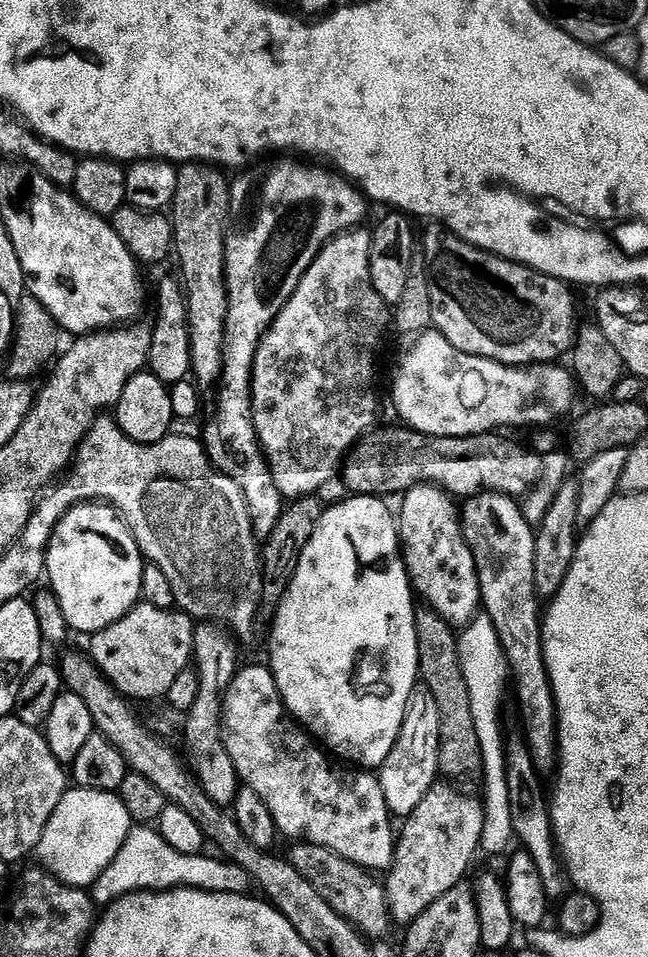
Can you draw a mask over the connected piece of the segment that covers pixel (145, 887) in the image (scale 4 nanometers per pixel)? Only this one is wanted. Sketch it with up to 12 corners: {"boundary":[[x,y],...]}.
{"boundary":[[132,830],[90,888],[106,906],[131,892],[244,894],[242,866]]}

